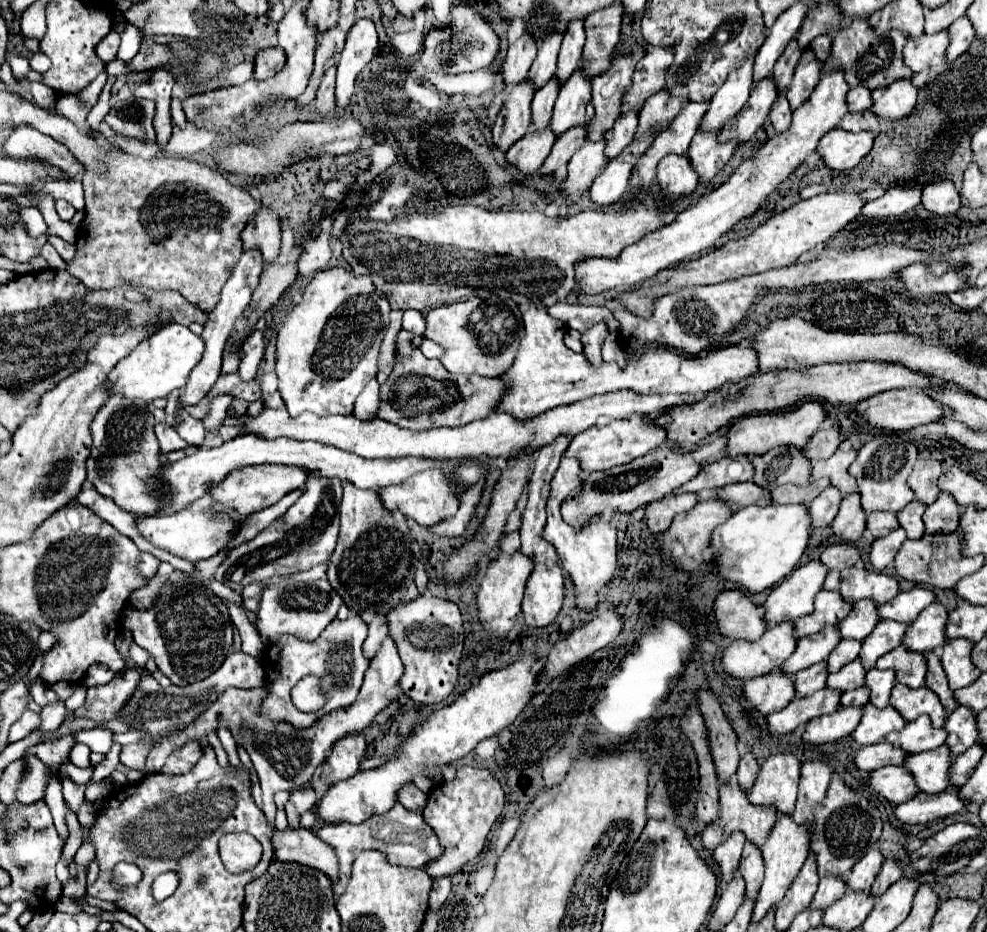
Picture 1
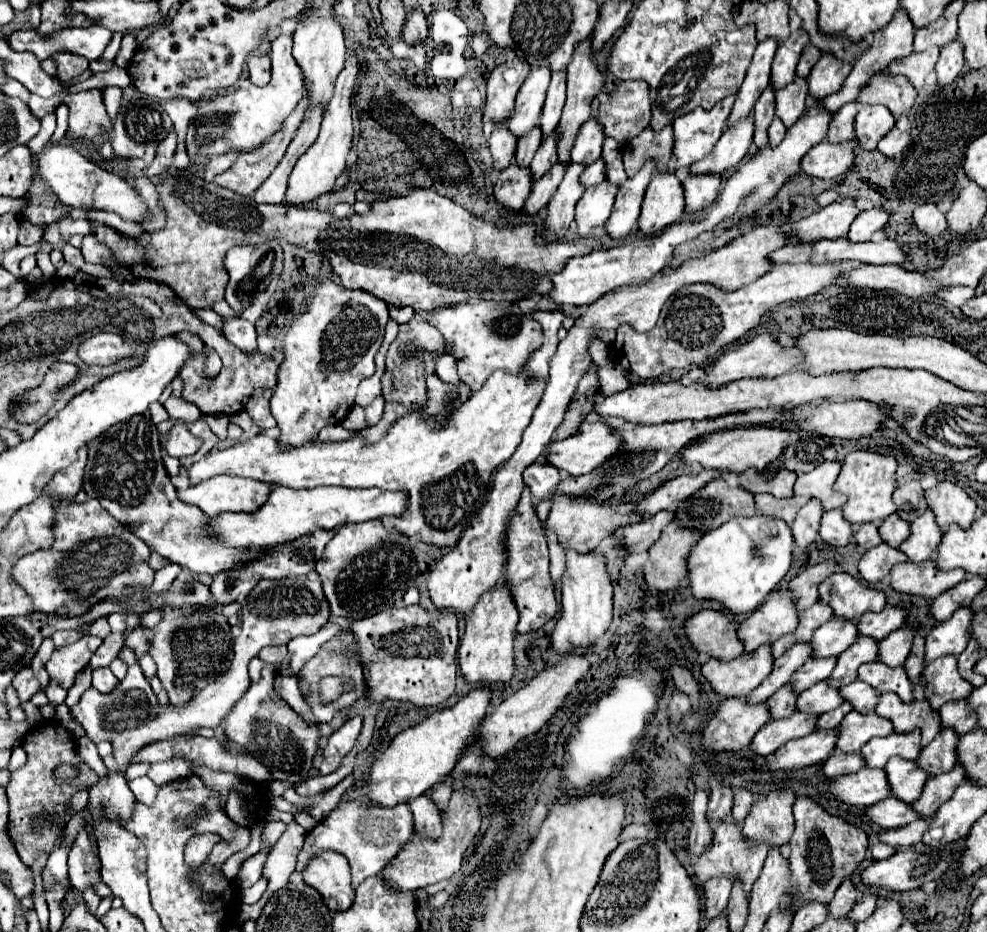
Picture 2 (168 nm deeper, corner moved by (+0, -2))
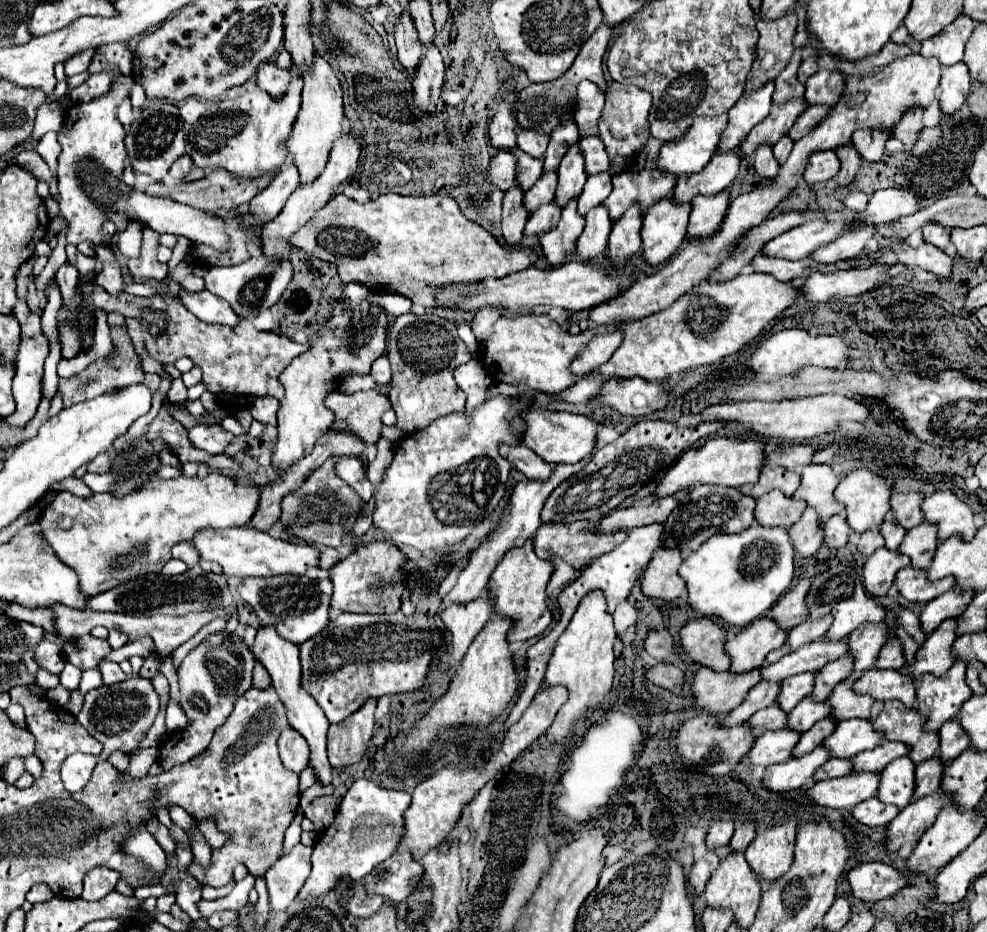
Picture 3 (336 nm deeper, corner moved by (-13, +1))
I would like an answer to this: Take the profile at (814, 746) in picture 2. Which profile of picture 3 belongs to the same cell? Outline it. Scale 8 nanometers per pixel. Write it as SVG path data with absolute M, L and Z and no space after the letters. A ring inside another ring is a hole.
M819 745L815 751L803 755L801 759L789 759L783 765L771 765L763 773L763 787L769 791L775 791L775 793L801 789L809 783L813 773L827 759L831 759L829 751Z

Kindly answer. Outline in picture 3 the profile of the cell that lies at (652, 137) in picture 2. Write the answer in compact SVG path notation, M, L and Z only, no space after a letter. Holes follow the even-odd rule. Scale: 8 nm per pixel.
M649 139L647 145L643 147L643 151L635 153L631 157L631 163L627 165L627 169L623 173L619 173L617 177L613 177L613 191L611 195L603 201L603 205L609 209L611 221L617 221L631 205L639 205L641 213L647 213L647 209L657 203L663 197L671 195L671 187L675 187L675 177L673 175L663 175L663 171L657 169L657 159L659 159L659 145L663 145L663 141L659 139Z

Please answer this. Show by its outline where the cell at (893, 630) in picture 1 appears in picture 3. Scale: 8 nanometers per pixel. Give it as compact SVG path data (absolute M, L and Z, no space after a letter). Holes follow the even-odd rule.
M843 655L819 671L815 671L815 687L811 691L811 699L827 699L831 689L847 679L853 673L853 659L849 655Z

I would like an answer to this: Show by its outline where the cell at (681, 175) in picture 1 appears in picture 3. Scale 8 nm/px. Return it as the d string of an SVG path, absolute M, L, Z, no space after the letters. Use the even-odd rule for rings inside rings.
M665 197L649 207L641 227L643 259L649 265L661 265L681 247L687 231L691 205L673 203Z

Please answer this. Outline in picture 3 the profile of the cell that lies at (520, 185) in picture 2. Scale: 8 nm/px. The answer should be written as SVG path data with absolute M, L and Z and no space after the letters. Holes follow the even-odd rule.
M511 187L503 199L503 239L507 245L517 245L523 239L523 227L527 223L527 211L523 209L523 191Z

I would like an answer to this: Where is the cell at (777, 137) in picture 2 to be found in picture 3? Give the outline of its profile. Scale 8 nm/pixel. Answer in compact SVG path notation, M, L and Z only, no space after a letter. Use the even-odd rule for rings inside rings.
M787 135L781 137L779 143L773 147L773 155L775 155L775 159L777 159L779 165L783 165L783 163L787 161L787 157L789 157L789 153L791 153L791 147L793 147L793 141L791 141Z

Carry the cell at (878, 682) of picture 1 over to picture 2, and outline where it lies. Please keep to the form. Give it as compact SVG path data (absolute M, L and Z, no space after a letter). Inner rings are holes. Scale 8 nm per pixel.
M856 680L850 686L842 686L840 692L842 692L844 700L852 702L854 710L858 710L862 714L874 712L874 706L878 704L878 698L880 698L876 694L876 690L868 682L862 682L862 680Z

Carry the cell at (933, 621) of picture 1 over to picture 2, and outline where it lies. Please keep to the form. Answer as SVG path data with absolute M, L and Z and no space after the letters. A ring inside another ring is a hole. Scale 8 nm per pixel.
M904 624L900 630L894 634L888 634L880 642L880 654L878 660L888 664L888 666L900 666L906 662L910 654L910 646L914 640L914 634L922 634L922 626L908 626Z

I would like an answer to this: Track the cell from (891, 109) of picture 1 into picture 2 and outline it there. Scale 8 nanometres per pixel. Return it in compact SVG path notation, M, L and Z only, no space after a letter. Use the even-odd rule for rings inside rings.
M862 104L860 112L856 114L856 138L858 146L862 150L874 150L878 140L894 128L896 120L886 110L886 106L874 106L874 104Z

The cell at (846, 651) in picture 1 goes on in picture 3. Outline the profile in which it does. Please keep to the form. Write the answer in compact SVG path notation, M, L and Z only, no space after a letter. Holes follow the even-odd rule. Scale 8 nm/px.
M799 673L789 677L787 681L783 681L783 687L779 691L779 699L775 703L779 703L779 707L783 707L783 711L791 711L803 697L807 697L813 689L813 673Z

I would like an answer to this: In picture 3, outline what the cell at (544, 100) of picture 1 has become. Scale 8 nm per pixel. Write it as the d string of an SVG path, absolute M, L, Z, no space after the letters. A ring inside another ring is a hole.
M519 149L515 153L515 159L517 159L517 177L515 177L515 183L519 183L519 187L529 191L535 185L535 181L541 177L541 173L543 173L541 159L533 159L533 157L529 157L527 153L523 153Z

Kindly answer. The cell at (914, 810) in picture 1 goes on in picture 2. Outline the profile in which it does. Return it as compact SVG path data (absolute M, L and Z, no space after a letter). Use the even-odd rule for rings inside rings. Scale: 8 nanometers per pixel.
M894 796L870 806L868 816L874 824L878 824L880 828L886 828L886 830L902 828L902 826L914 822L916 818L920 818L920 814L914 810L912 804L898 802L898 798L894 798Z

